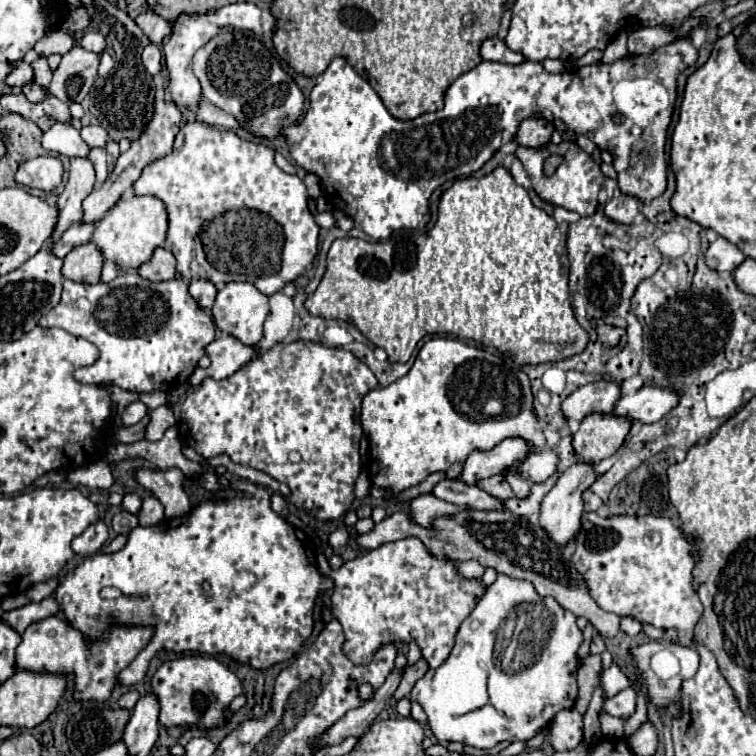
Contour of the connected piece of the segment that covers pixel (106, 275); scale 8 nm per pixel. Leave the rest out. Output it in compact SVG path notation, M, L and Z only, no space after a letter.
M106 260L102 268L102 282L112 282L118 274L120 274L120 266L116 266L116 262L112 260Z

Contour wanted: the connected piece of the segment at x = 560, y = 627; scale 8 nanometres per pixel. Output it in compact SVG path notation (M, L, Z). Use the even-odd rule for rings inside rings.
M498 574L496 582L486 590L486 594L478 600L476 608L470 612L470 616L468 616L468 618L462 622L462 626L458 628L458 634L455 636L455 644L454 648L452 648L452 652L450 652L450 656L448 656L438 668L430 668L430 670L424 674L424 678L420 678L420 680L414 684L414 688L412 688L412 692L410 692L410 700L416 700L416 702L424 708L424 712L426 712L426 716L428 716L428 726L432 728L432 734L438 738L438 742L462 742L464 746L474 746L474 748L480 748L480 750L488 750L488 748L494 748L494 746L496 746L498 742L502 742L502 740L508 740L508 742L514 742L514 740L530 740L530 738L536 736L536 732L538 732L540 728L548 726L548 722L554 718L556 712L574 706L574 702L576 702L576 692L578 692L578 686L576 686L576 670L578 670L578 656L576 656L576 650L578 650L580 642L582 642L582 632L578 630L578 626L576 626L576 616L574 616L570 610L564 610L554 598L544 598L544 596L536 594L534 586L532 586L530 582L526 582L526 580L512 580L512 578L504 576L504 574ZM488 696L490 696L490 704L492 704L504 718L496 712L496 716L494 716L496 720L492 720L492 710L490 710L492 706L488 704ZM472 714L476 716L474 722L470 722Z

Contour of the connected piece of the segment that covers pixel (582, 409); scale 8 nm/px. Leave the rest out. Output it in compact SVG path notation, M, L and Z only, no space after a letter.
M598 380L598 382L586 384L562 402L562 412L568 420L570 418L582 420L592 412L604 412L604 414L612 412L616 402L620 400L620 392L622 392L620 382Z

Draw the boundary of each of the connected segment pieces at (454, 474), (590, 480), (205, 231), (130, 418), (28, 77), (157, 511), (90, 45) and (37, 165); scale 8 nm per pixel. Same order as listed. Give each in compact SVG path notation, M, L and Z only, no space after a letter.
M456 338L428 340L406 376L364 396L360 418L370 444L370 480L374 486L388 488L392 492L416 486L434 472L446 472L448 478L458 478L472 450L482 450L482 444L494 446L508 436L520 436L532 444L532 452L522 466L510 468L508 472L518 472L522 468L530 474L532 482L544 482L548 474L554 474L558 462L558 456L546 446L542 428L532 412L532 390L528 376L520 370L506 370L498 356L476 346L462 344Z
M576 462L572 464L568 470L564 470L560 474L560 478L556 480L554 488L546 494L546 498L542 500L542 508L540 508L540 526L550 534L552 540L556 540L558 544L568 544L574 534L578 532L580 528L580 516L584 512L584 500L582 500L582 494L584 490L588 490L594 482L596 482L598 474L596 474L596 468L594 464L590 462Z
M190 122L190 124L182 124L178 134L176 134L176 140L174 140L174 148L172 152L168 152L164 158L158 158L156 162L150 162L144 170L142 170L142 176L136 180L134 184L134 194L138 196L144 196L144 194L152 194L152 196L158 196L166 208L168 208L168 236L166 236L166 242L164 242L164 248L170 250L176 260L178 260L178 266L176 270L184 276L184 278L204 278L204 280L210 280L218 286L218 290L228 284L228 282L252 282L262 294L270 296L278 290L284 288L286 282L292 282L294 278L298 278L300 274L304 274L310 266L312 266L312 260L318 252L316 244L318 244L318 232L320 232L320 226L314 222L314 216L310 214L308 210L308 194L306 194L306 186L304 182L298 178L298 176L290 176L286 172L282 172L276 164L274 164L274 152L266 146L260 146L260 144L252 144L252 142L246 142L246 140L240 140L234 132L230 130L216 130L216 128L210 128L208 124L202 124L202 122Z
M136 400L136 402L132 402L132 404L124 410L124 414L122 414L122 424L124 424L124 426L138 424L144 416L146 416L146 406L144 406L140 400Z
M21 61L14 71L9 74L5 83L10 86L23 87L27 83L29 83L33 78L33 70L29 63Z
M154 496L144 498L138 520L140 520L140 526L154 526L154 524L162 522L164 520L164 506L160 504L160 500Z
M88 30L82 38L80 38L80 46L92 52L104 52L106 48L106 38L98 32L98 30Z
M54 156L32 158L18 168L14 180L22 186L54 190L62 182L62 162Z

